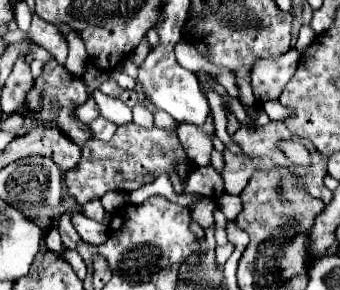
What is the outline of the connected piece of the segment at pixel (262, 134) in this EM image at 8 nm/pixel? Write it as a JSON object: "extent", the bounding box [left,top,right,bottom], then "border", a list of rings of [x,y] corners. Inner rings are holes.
{"extent":[222,121,298,195],"border":[[[270,121],[268,125],[264,125],[264,127],[256,127],[256,125],[242,125],[234,135],[232,135],[232,141],[236,143],[236,145],[240,145],[240,153],[230,153],[228,149],[224,150],[224,169],[222,171],[222,178],[224,183],[226,183],[226,193],[230,193],[230,195],[240,195],[242,193],[242,189],[246,187],[246,183],[248,183],[248,179],[254,175],[254,171],[260,171],[260,167],[288,167],[290,169],[290,165],[292,163],[288,163],[286,159],[284,159],[284,155],[276,149],[276,143],[278,141],[288,141],[288,139],[292,139],[292,141],[298,141],[296,139],[296,135],[292,135],[288,129],[286,129],[286,125],[284,123],[276,123],[276,121]]]}

